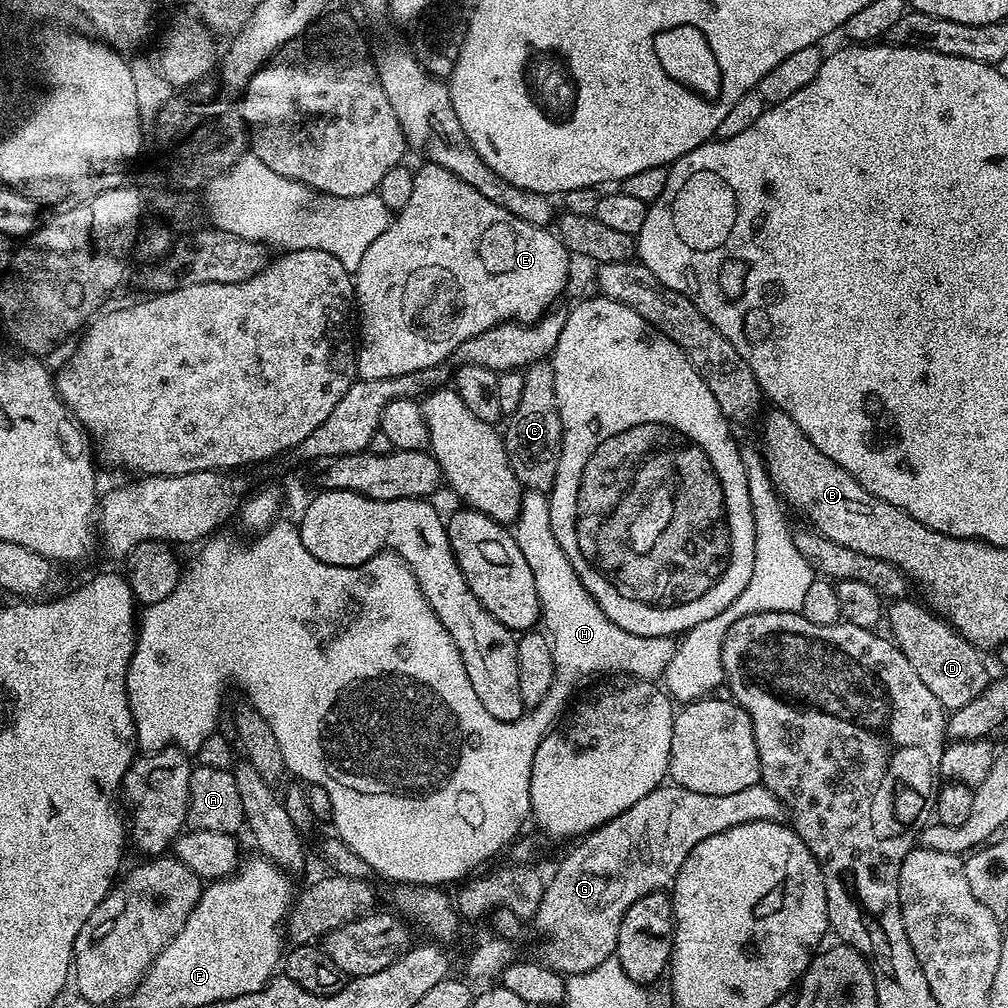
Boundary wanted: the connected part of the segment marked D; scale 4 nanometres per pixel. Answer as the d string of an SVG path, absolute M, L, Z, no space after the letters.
M912 598L891 601L886 608L887 631L906 662L914 666L914 674L922 678L924 685L930 689L930 694L938 698L941 706L946 710L964 707L982 694L990 681L990 674L984 669L984 660L980 657L983 656L981 649L974 647L967 638L923 603L920 604L915 604Z

